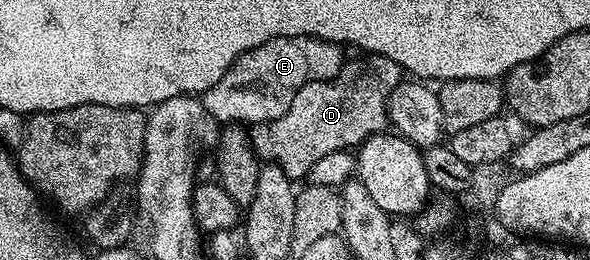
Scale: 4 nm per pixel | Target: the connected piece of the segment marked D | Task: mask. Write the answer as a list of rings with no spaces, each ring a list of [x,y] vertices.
[[[380,54],[355,57],[359,58],[344,61],[331,79],[301,87],[279,119],[250,127],[251,147],[264,163],[279,166],[293,180],[303,180],[317,160],[338,150],[357,148],[366,138],[388,129],[390,94],[404,81],[404,71]]]

